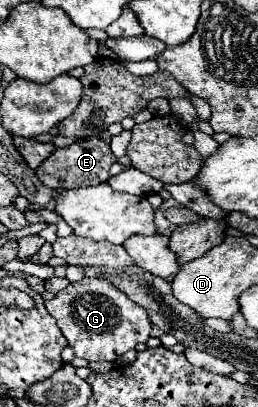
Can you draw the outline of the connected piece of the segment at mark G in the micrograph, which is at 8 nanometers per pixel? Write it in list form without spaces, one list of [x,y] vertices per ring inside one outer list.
[[[82,278],[80,282],[68,284],[54,300],[46,302],[46,308],[56,318],[74,354],[88,362],[114,362],[116,356],[150,338],[150,318],[146,310],[104,278]]]

